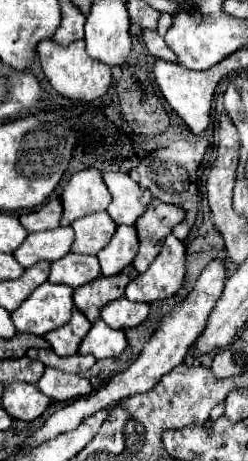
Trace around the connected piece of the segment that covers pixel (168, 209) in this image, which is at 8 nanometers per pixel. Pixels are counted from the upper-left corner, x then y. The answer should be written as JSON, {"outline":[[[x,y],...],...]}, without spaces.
{"outline":[[[153,199],[145,213],[137,219],[135,229],[139,233],[139,253],[133,259],[133,267],[143,273],[151,265],[151,261],[161,251],[161,241],[171,233],[173,225],[177,225],[185,217],[185,211],[177,205],[163,203]]]}

